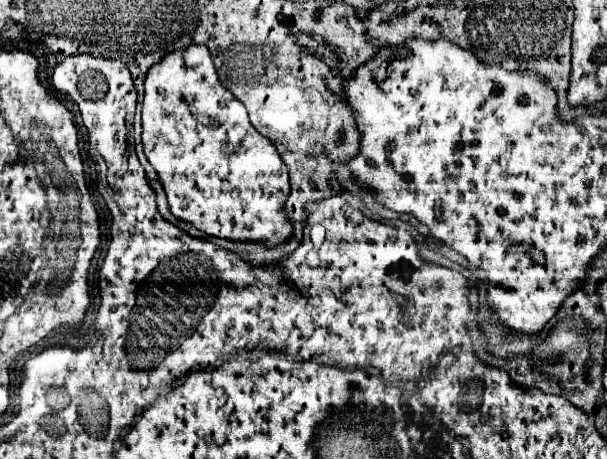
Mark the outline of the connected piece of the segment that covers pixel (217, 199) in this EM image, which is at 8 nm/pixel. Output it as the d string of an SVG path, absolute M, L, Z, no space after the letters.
M189 45L183 51L169 53L149 69L143 99L143 153L159 175L167 193L169 211L209 237L251 241L269 249L293 237L293 225L283 213L289 197L289 169L281 161L275 145L249 123L245 105L221 85L205 45Z

